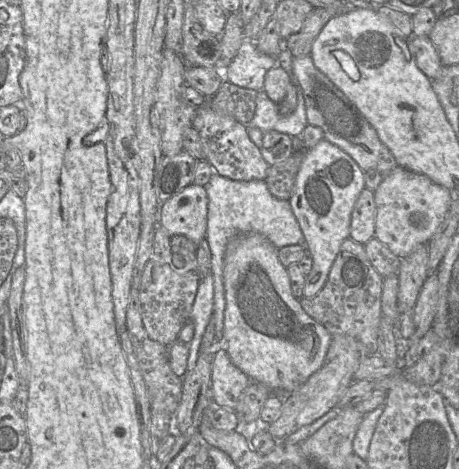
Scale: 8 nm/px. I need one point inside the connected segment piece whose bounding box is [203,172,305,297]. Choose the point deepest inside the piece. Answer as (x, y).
(235, 207)

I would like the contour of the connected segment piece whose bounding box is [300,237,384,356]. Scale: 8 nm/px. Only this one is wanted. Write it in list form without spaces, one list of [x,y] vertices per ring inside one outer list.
[[[346,238],[331,266],[328,279],[320,292],[312,298],[300,300],[303,310],[314,320],[322,324],[332,336],[348,335],[356,339],[361,345],[363,356],[371,356],[378,353],[378,329],[381,318],[381,295],[383,289],[383,277],[370,263],[364,244]]]

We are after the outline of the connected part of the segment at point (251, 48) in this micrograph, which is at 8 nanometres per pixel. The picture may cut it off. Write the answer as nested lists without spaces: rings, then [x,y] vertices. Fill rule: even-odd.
[[[243,42],[227,67],[226,80],[254,91],[262,91],[268,70],[277,65],[277,57],[261,53],[254,42]]]

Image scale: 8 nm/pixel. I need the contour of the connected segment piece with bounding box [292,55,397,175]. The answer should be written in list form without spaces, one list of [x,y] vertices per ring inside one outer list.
[[[310,55],[294,57],[292,70],[303,92],[307,122],[319,127],[324,139],[346,152],[363,171],[373,169],[385,175],[397,166],[394,156],[381,142],[376,130],[342,91],[315,67]]]

